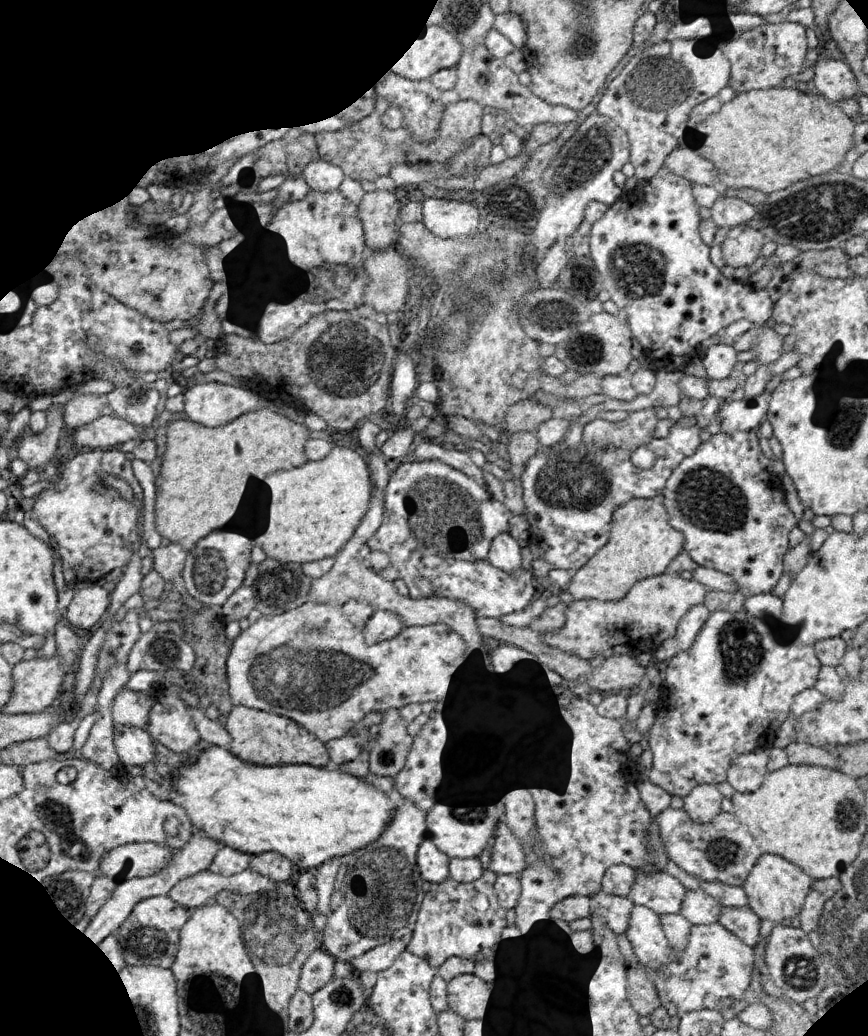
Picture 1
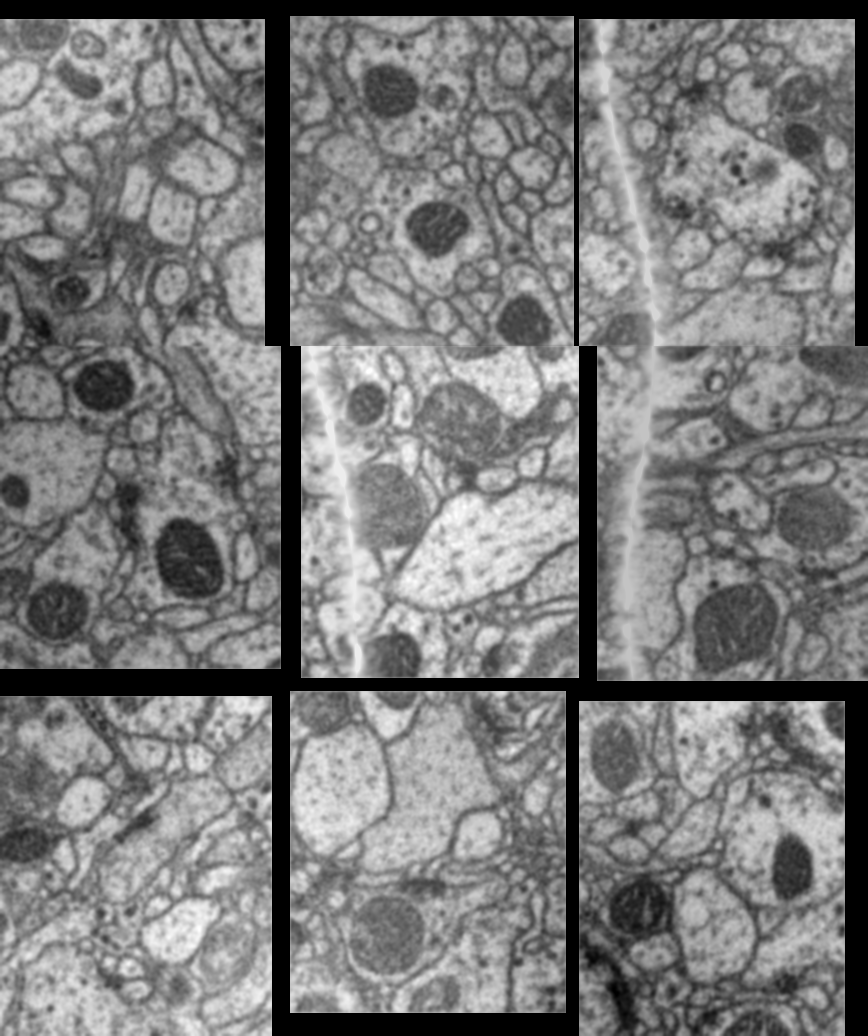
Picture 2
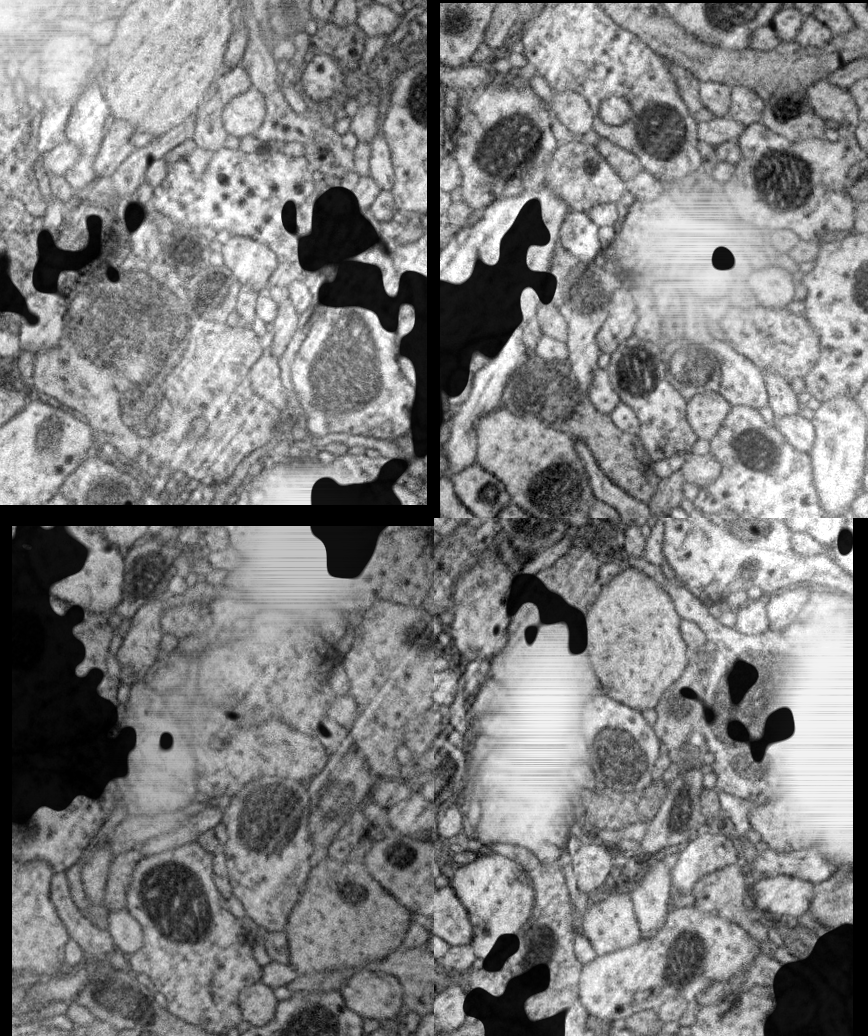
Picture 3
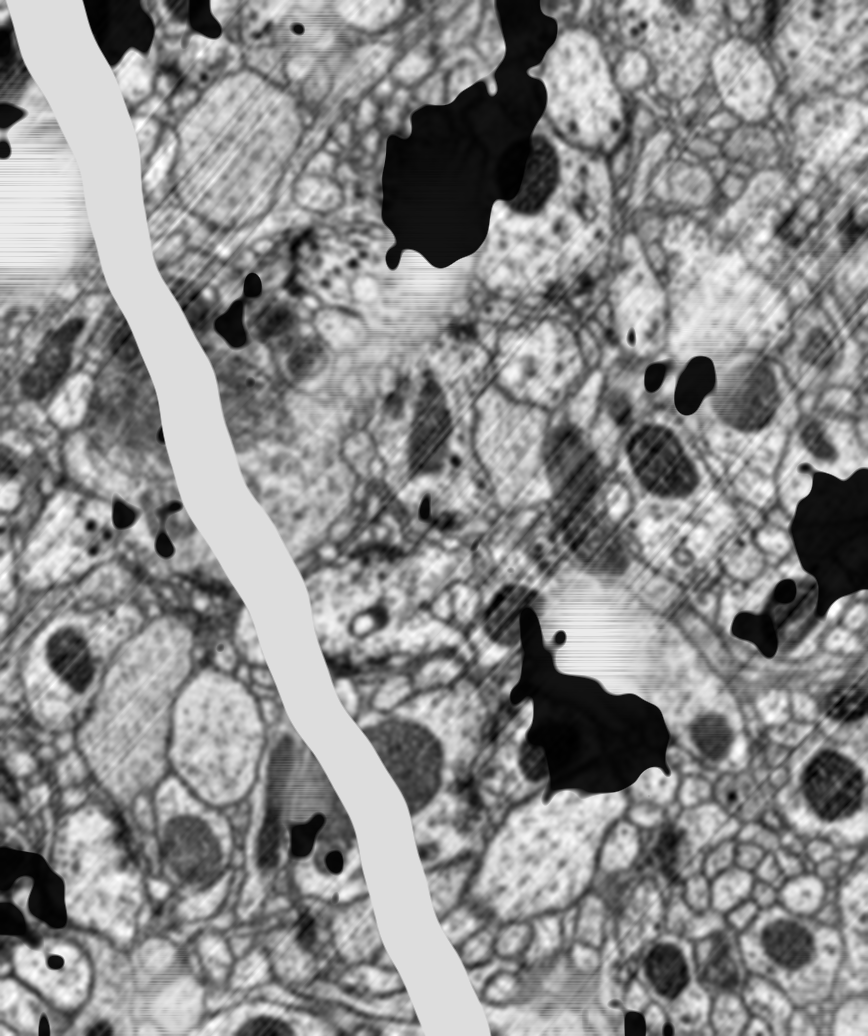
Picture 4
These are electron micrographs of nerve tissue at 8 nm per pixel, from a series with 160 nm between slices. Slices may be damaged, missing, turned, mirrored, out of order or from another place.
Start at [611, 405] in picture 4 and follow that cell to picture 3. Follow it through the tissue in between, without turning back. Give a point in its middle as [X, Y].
[119, 880]

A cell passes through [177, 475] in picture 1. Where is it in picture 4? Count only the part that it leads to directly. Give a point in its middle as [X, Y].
[126, 738]

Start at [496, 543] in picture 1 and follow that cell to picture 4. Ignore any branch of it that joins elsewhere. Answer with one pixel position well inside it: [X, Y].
[466, 600]

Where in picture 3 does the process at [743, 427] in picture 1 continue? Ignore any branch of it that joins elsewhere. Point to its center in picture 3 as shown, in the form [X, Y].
[382, 171]

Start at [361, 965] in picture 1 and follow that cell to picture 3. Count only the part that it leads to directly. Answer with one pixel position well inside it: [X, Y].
[620, 324]

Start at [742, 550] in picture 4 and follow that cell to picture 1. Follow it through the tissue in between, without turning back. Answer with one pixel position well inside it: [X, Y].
[703, 804]

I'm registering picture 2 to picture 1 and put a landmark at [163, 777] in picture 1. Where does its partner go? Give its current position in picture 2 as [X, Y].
[20, 180]

